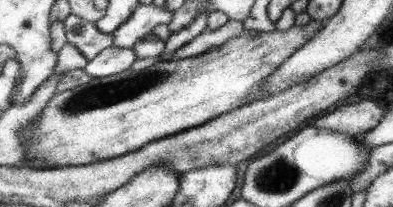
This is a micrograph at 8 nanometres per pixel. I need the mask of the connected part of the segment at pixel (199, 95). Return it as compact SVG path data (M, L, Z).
M310 19L308 24L298 26L294 23L284 32L275 29L273 32L260 32L258 36L234 36L224 44L194 57L158 60L141 71L128 69L114 76L90 78L82 85L54 93L40 109L40 115L32 119L32 125L18 131L18 138L25 145L21 167L33 168L33 161L41 161L46 169L102 162L137 151L139 147L160 138L202 125L237 108L246 95L254 93L256 87L262 85L262 81L270 77L278 65L284 63L300 45L304 45L304 41L308 41L321 26L322 23Z

